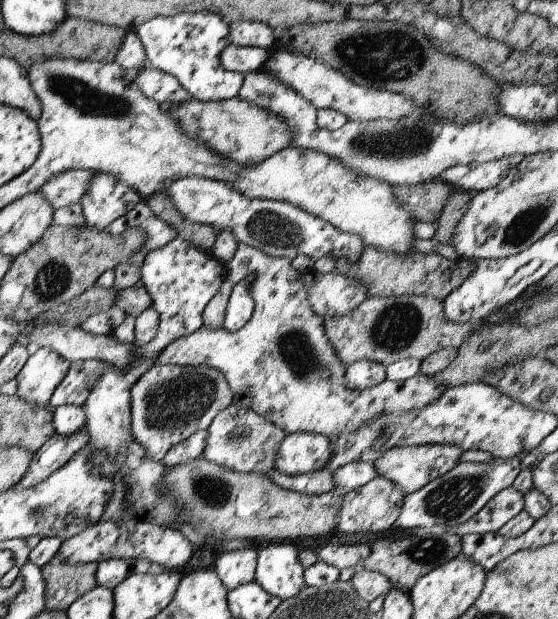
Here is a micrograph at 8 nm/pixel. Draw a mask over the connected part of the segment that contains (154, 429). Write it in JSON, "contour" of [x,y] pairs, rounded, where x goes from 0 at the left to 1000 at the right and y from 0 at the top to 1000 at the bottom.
{"contour":[[[274,590],[265,601],[247,606],[246,616],[235,624],[237,704],[254,722],[263,742],[292,746],[303,724],[339,708],[351,696],[373,693],[385,672],[409,659],[418,645],[405,612],[385,595],[369,590]]]}

